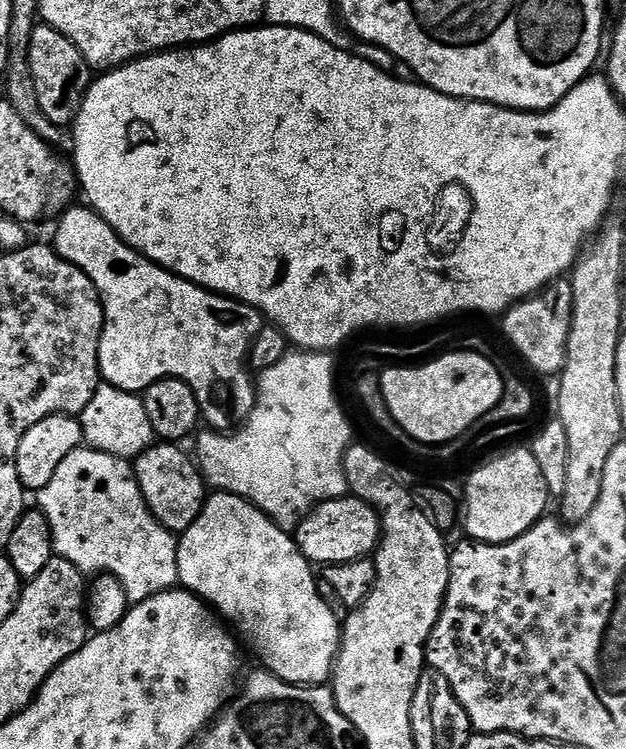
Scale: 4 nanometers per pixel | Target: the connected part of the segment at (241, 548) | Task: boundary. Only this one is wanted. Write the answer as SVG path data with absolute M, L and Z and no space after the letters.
M216 492L205 499L204 507L201 508L198 518L194 518L194 522L187 530L179 533L178 539L177 564L179 583L183 585L187 591L192 592L195 596L199 596L205 604L215 609L215 611L219 613L219 615L223 617L223 619L227 621L241 637L243 637L246 644L246 639L248 639L249 646L256 651L257 658L264 663L261 665L263 665L267 671L271 672L272 675L277 676L279 680L284 680L288 684L324 686L331 681L332 669L336 667L336 656L340 652L342 620L341 617L336 617L335 610L320 597L321 585L318 583L317 573L316 576L312 573L312 571L314 571L313 565L302 553L300 553L300 547L297 546L295 539L293 539L285 529L279 528L269 516L262 514L250 502L246 502L242 498L238 498L229 492Z

